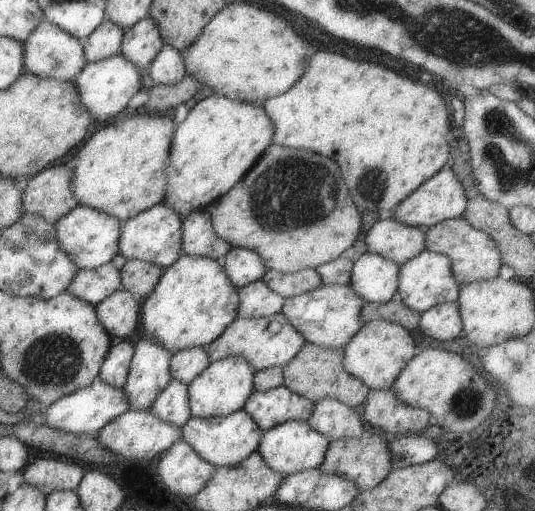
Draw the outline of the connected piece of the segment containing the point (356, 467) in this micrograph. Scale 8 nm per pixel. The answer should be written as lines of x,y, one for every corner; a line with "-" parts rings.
375,435
352,439
329,440
324,459
318,466
324,473
336,474
349,479
358,488
365,490
377,486
392,469
388,443

